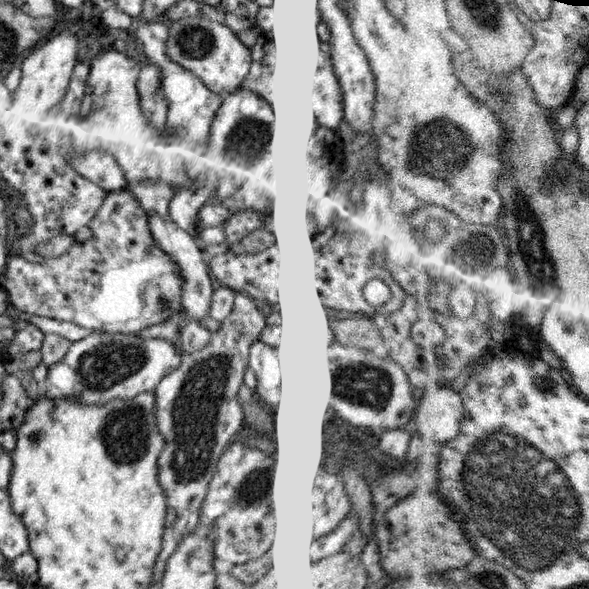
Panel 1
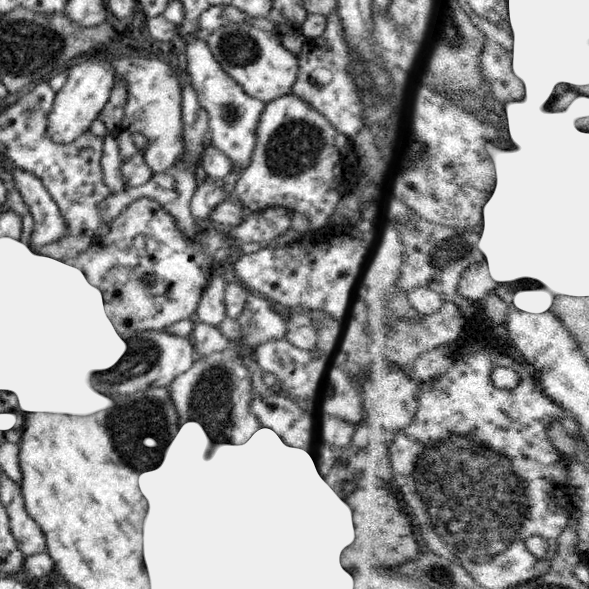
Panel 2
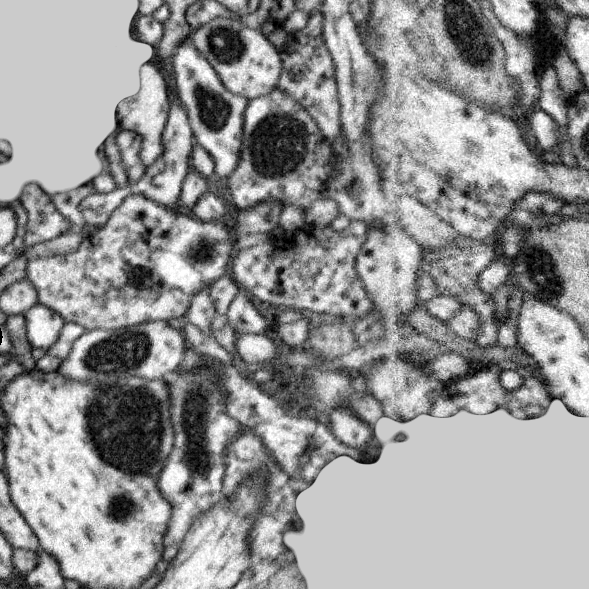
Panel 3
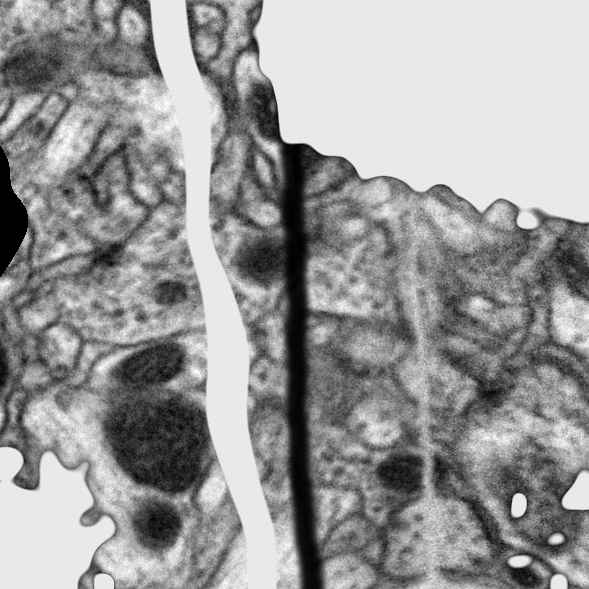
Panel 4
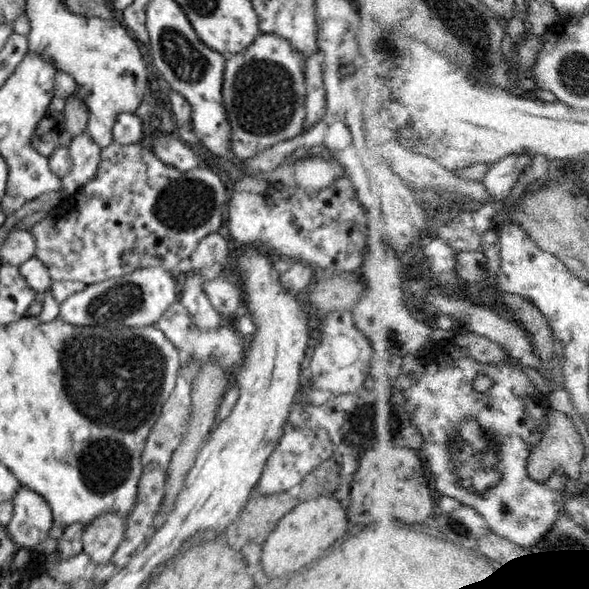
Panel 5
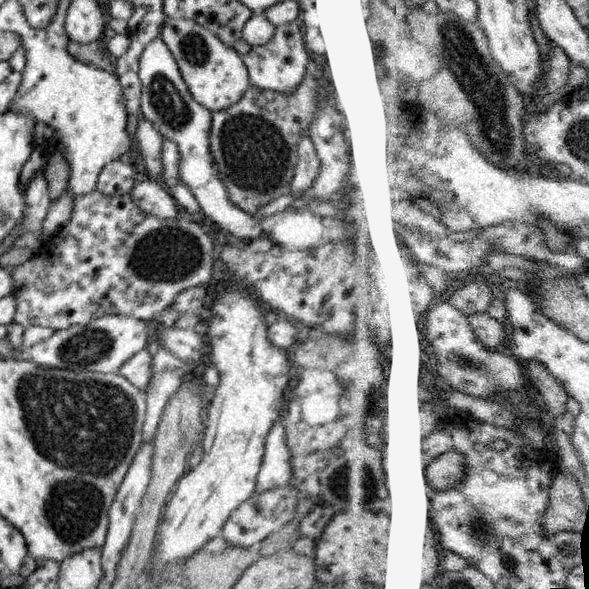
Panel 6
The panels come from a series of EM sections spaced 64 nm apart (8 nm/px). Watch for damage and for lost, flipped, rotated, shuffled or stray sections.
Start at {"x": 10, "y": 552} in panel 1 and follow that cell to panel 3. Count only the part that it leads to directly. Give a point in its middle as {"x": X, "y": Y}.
{"x": 12, "y": 525}

